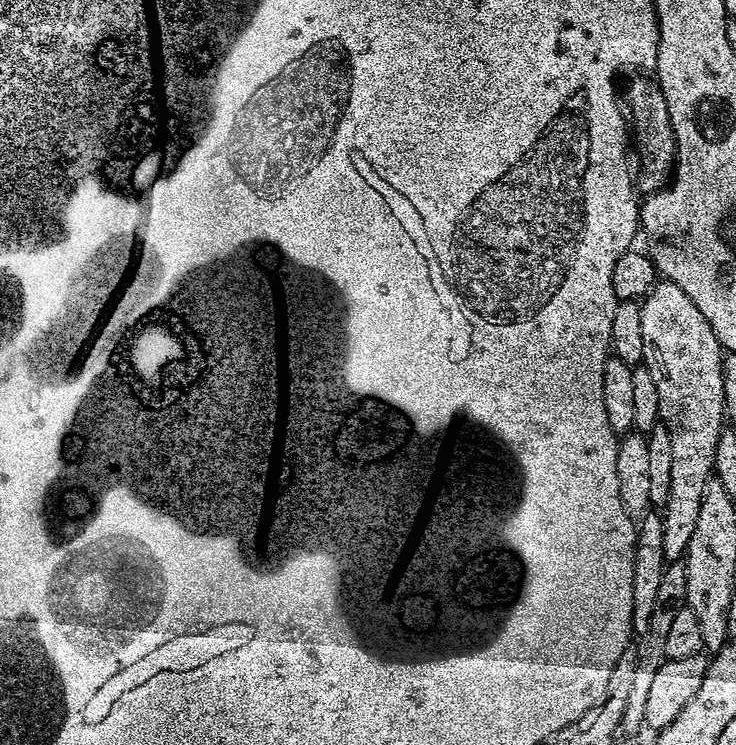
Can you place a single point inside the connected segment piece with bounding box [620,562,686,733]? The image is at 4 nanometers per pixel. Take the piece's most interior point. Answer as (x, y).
(671, 591)

